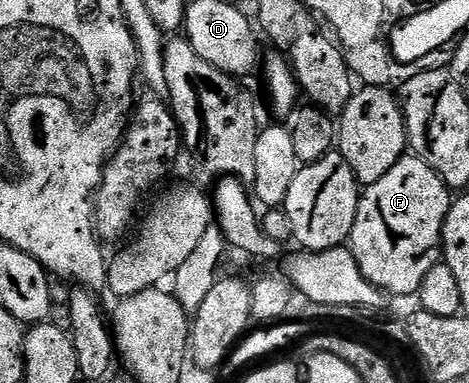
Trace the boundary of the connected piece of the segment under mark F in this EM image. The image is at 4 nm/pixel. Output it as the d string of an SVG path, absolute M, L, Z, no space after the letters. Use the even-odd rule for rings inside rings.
M407 153L380 177L380 181L369 184L361 192L356 209L356 221L350 230L348 246L356 257L360 271L369 283L379 287L387 296L410 295L418 293L428 271L440 263L442 249L442 230L450 212L452 202L451 188L446 186L434 170L421 157Z

